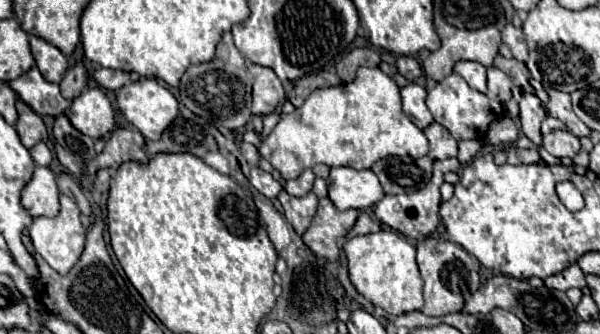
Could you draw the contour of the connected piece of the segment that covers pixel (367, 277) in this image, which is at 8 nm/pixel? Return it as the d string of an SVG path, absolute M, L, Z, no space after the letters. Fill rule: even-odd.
M382 229L378 233L352 237L344 243L344 253L352 285L370 303L382 307L388 315L402 315L422 309L424 297L422 277L416 265L416 247L402 233Z

